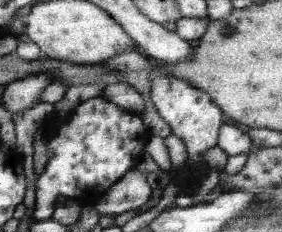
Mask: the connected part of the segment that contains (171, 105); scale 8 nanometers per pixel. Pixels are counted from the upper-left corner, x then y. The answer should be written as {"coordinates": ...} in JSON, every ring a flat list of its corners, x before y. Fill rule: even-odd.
{"coordinates":[[160,75,151,82,150,98,158,114,171,126,172,134,181,138,186,145,187,160,179,169,176,183,181,190,191,188,194,183,198,183,200,187,203,178,211,172,206,167,202,153,218,144,222,123,226,122,224,112,209,93,201,88,194,88,188,81,168,77,168,75]]}

